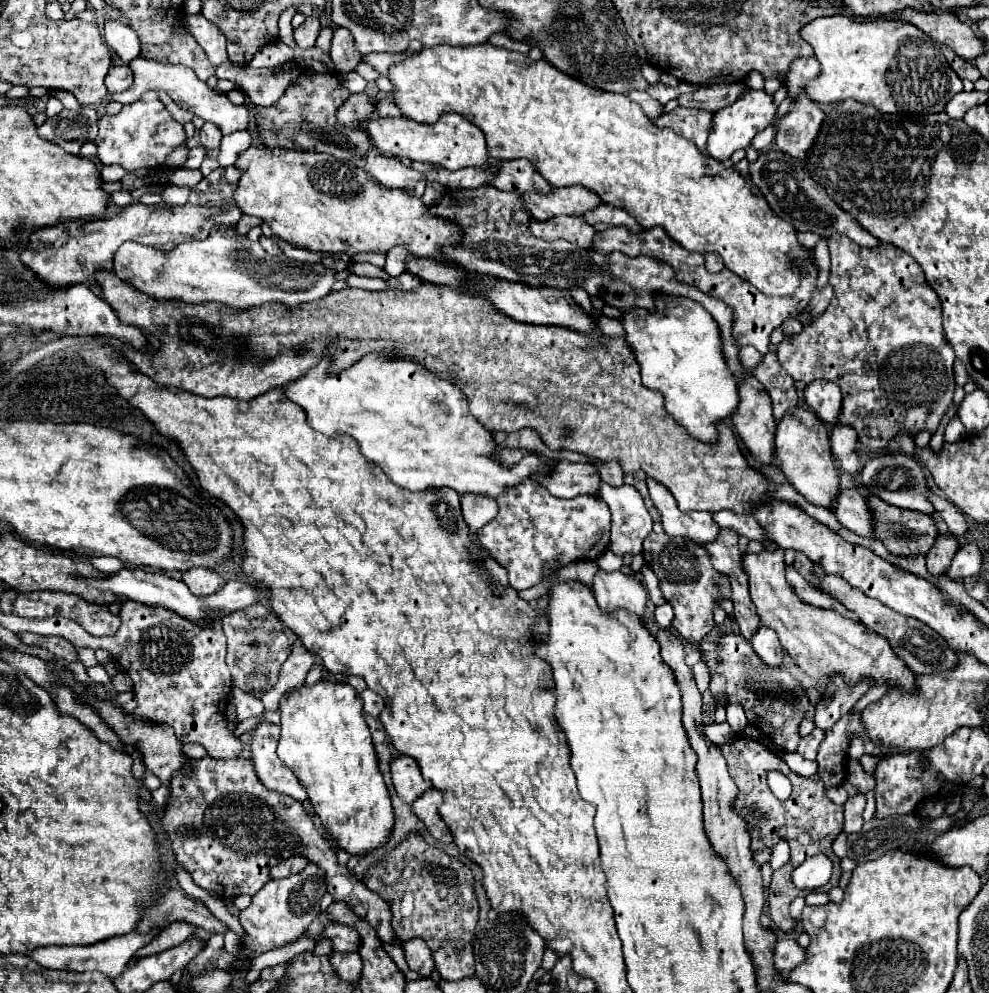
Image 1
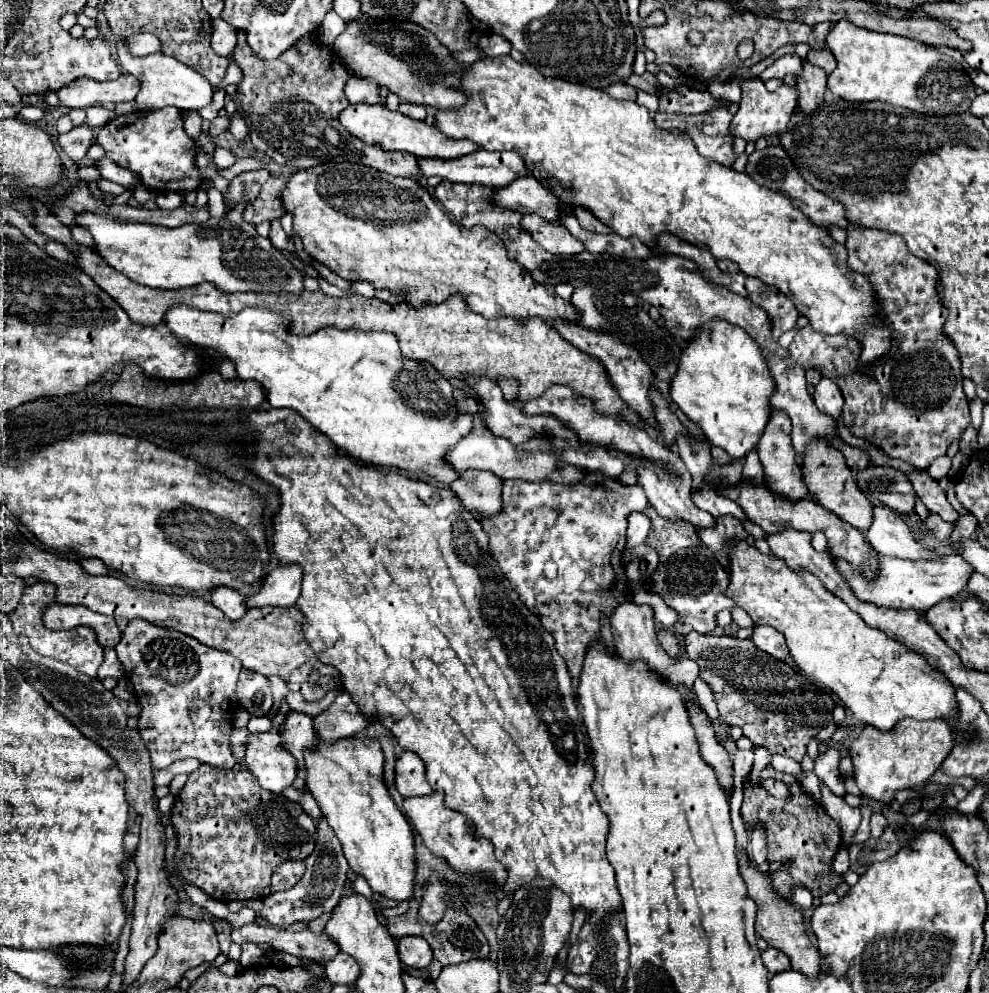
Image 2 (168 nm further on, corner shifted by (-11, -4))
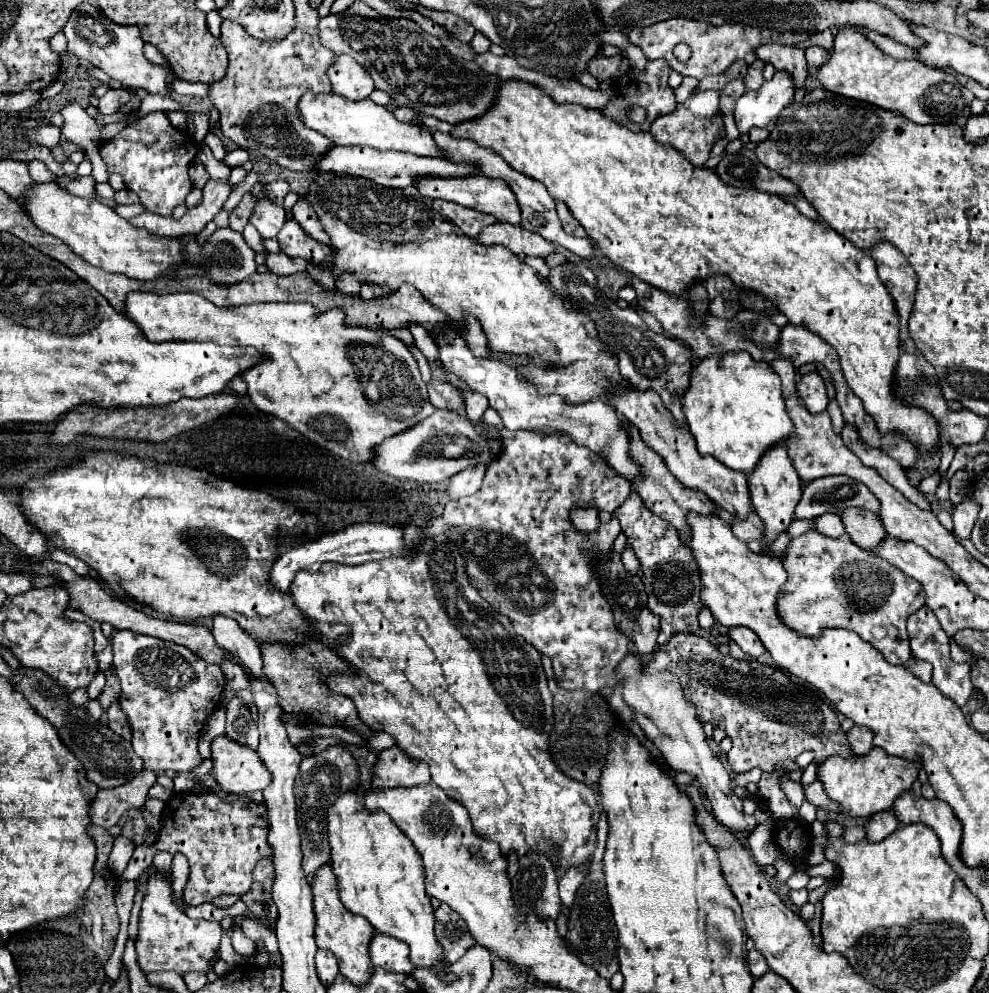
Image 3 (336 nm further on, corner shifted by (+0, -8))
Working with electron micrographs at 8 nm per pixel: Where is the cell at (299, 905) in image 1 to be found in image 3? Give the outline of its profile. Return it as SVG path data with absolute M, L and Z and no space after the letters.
M331 746L319 754L305 756L299 768L299 774L295 778L295 796L297 796L297 820L299 820L299 832L301 832L301 852L303 852L303 862L301 868L305 872L305 880L309 886L315 882L317 870L327 866L331 860L331 848L327 842L327 808L333 804L333 800L351 788L357 788L357 766L353 766L351 774L351 764L355 764L353 756L341 748L341 746Z

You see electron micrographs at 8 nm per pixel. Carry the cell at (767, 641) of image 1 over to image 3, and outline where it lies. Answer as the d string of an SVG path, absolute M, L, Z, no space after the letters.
M731 628L729 630L729 636L739 644L739 648L751 656L751 658L759 658L761 654L765 654L765 646L761 644L759 636L749 630L749 628Z

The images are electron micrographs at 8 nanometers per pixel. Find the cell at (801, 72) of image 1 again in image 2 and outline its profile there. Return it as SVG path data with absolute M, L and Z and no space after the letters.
M828 48L822 50L810 50L808 52L808 60L820 68L824 68L826 72L832 72L836 68L836 58L832 56L832 52Z

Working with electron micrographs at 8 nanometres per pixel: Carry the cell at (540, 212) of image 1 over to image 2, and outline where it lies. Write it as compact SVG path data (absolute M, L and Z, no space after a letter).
M524 176L504 188L494 188L490 200L502 208L536 214L548 222L556 222L560 216L560 200L534 176Z

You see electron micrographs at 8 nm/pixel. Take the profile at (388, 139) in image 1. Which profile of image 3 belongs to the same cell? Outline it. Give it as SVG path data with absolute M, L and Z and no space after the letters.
M307 92L299 102L299 112L305 120L305 126L321 132L337 146L367 146L375 150L411 152L417 156L445 156L445 152L435 144L433 134L429 130L423 130L417 124L403 124L395 120L385 106L379 106L369 98L351 102L337 94L313 96L313 92Z

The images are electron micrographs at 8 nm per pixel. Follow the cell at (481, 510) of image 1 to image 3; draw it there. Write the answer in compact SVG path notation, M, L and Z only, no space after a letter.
M477 464L473 468L461 470L457 476L453 476L449 480L449 486L447 486L447 492L449 492L451 500L453 498L461 498L461 496L475 494L481 488L483 474L485 474L485 464Z

